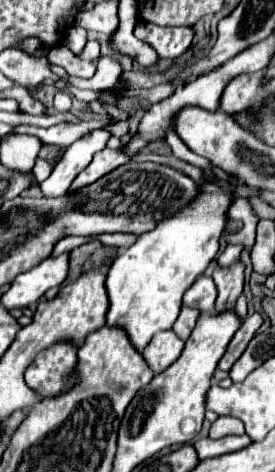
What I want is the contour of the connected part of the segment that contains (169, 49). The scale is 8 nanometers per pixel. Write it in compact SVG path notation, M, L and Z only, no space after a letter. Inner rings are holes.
M138 22L134 34L141 41L156 48L156 54L164 58L178 58L180 54L184 54L184 50L192 44L194 38L194 30L188 26L160 28L146 22Z

